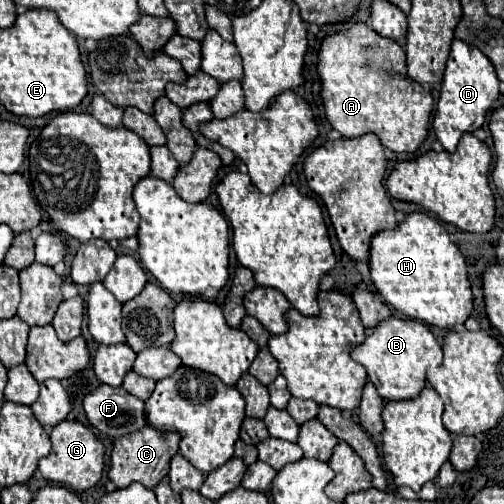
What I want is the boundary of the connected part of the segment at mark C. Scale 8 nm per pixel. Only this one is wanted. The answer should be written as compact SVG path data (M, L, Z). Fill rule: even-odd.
M150 425L142 427L140 431L134 431L132 435L120 437L114 441L112 453L110 453L110 469L108 469L108 479L118 487L128 487L130 483L138 481L144 487L154 489L156 483L168 475L168 461L170 457L178 451L178 433L168 433L168 431L158 431Z

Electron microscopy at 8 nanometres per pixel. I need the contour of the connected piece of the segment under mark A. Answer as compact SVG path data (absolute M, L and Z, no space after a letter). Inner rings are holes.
M348 23L344 31L326 35L322 39L316 73L322 85L320 97L324 103L326 119L344 137L360 137L364 133L376 133L382 145L396 153L412 153L426 139L430 115L434 109L434 99L420 83L408 79L406 53L398 43L394 43L394 39L386 39L374 33L374 29L370 29L366 23Z

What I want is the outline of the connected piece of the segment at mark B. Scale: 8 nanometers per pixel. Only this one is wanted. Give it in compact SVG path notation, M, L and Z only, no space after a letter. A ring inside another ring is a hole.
M388 317L380 321L360 345L356 345L352 359L366 367L368 379L376 385L376 391L384 401L400 401L420 393L426 381L426 369L442 363L442 347L424 323Z

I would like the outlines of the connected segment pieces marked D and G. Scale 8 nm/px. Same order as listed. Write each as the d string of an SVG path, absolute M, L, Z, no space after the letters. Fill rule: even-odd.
M454 39L442 79L440 97L436 103L436 113L432 119L432 131L436 133L436 139L446 151L452 153L456 149L462 133L482 127L486 113L492 109L492 103L500 95L498 85L500 81L494 73L494 65L490 65L490 59L472 45L466 45L466 41Z
M60 421L52 427L50 441L50 455L38 461L38 471L46 481L70 487L74 491L84 491L98 483L104 471L104 445L88 427L84 427L80 421Z

